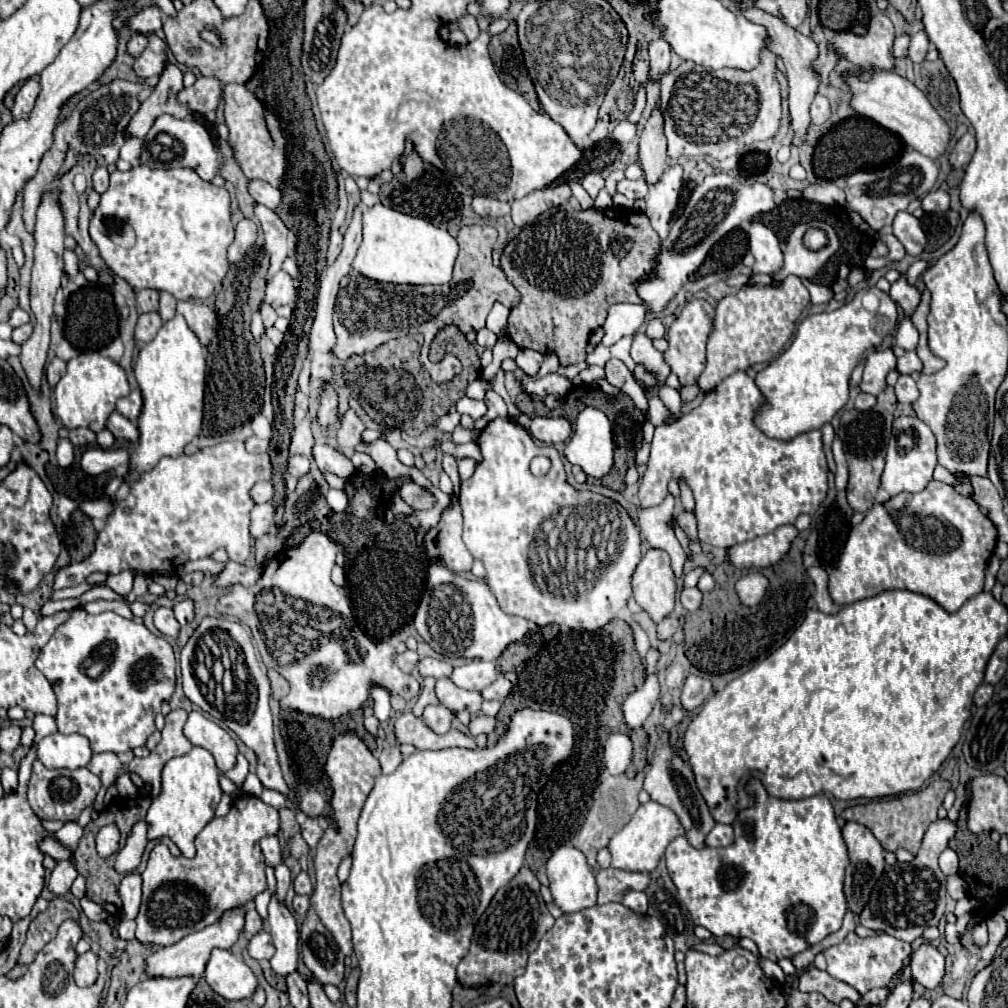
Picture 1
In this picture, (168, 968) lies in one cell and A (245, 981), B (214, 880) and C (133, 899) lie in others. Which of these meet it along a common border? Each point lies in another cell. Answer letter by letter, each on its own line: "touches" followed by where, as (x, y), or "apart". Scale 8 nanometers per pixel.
A: touches (211, 952)
B: touches (202, 927)
C: apart

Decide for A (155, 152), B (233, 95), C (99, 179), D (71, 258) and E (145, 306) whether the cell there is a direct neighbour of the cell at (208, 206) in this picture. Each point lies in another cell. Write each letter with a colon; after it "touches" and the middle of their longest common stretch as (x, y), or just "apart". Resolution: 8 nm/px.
A: touches (176, 168)
B: apart
C: touches (108, 184)
D: apart
E: touches (148, 288)

